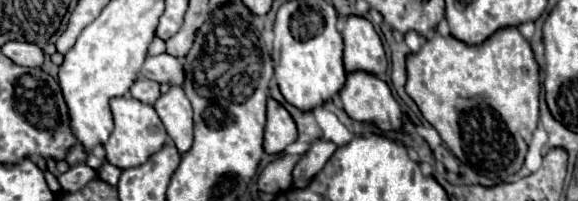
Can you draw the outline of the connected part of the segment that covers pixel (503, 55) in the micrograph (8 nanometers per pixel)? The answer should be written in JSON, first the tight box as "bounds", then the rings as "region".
{"bounds":[407,27,539,183],"region":[[[517,27],[501,29],[481,45],[465,45],[451,35],[433,35],[419,53],[407,57],[407,95],[417,103],[423,117],[437,129],[443,143],[465,167],[471,167],[475,173],[497,183],[503,183],[523,165],[527,141],[533,137],[539,123],[539,91],[539,65],[531,45]]]}

